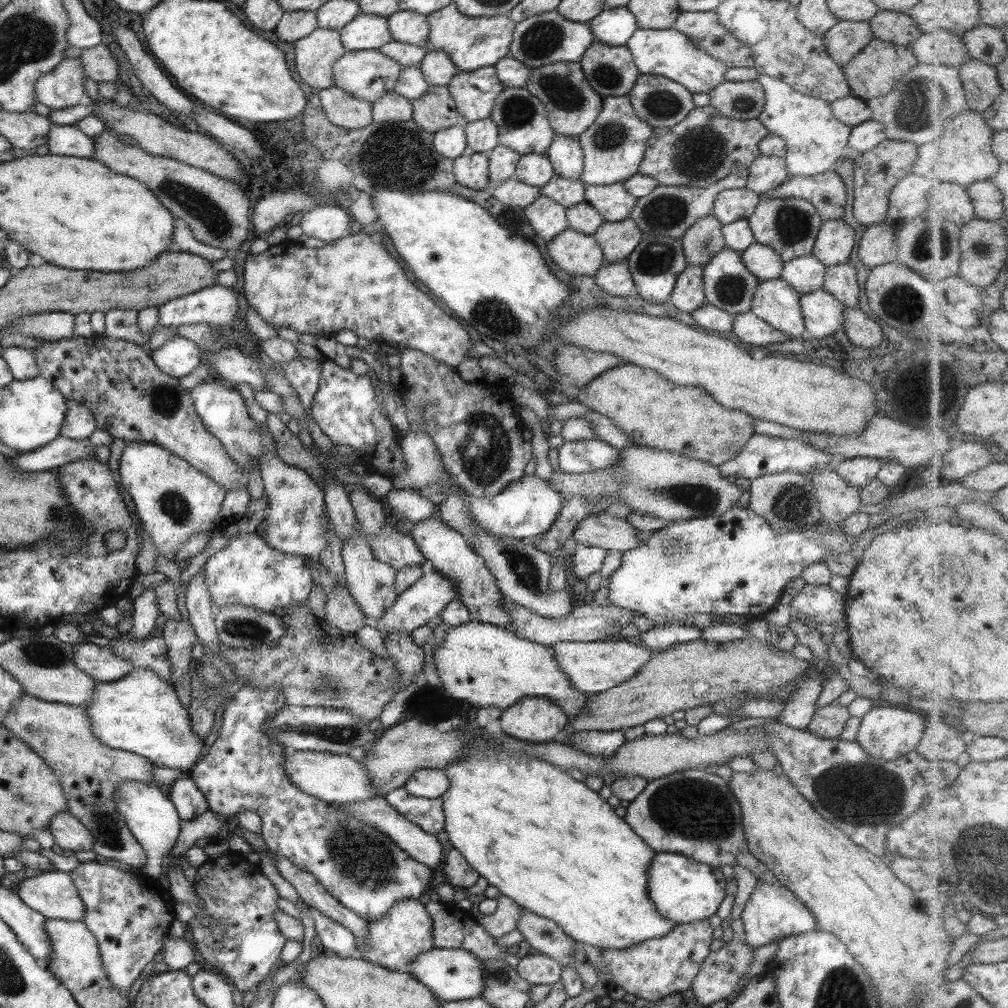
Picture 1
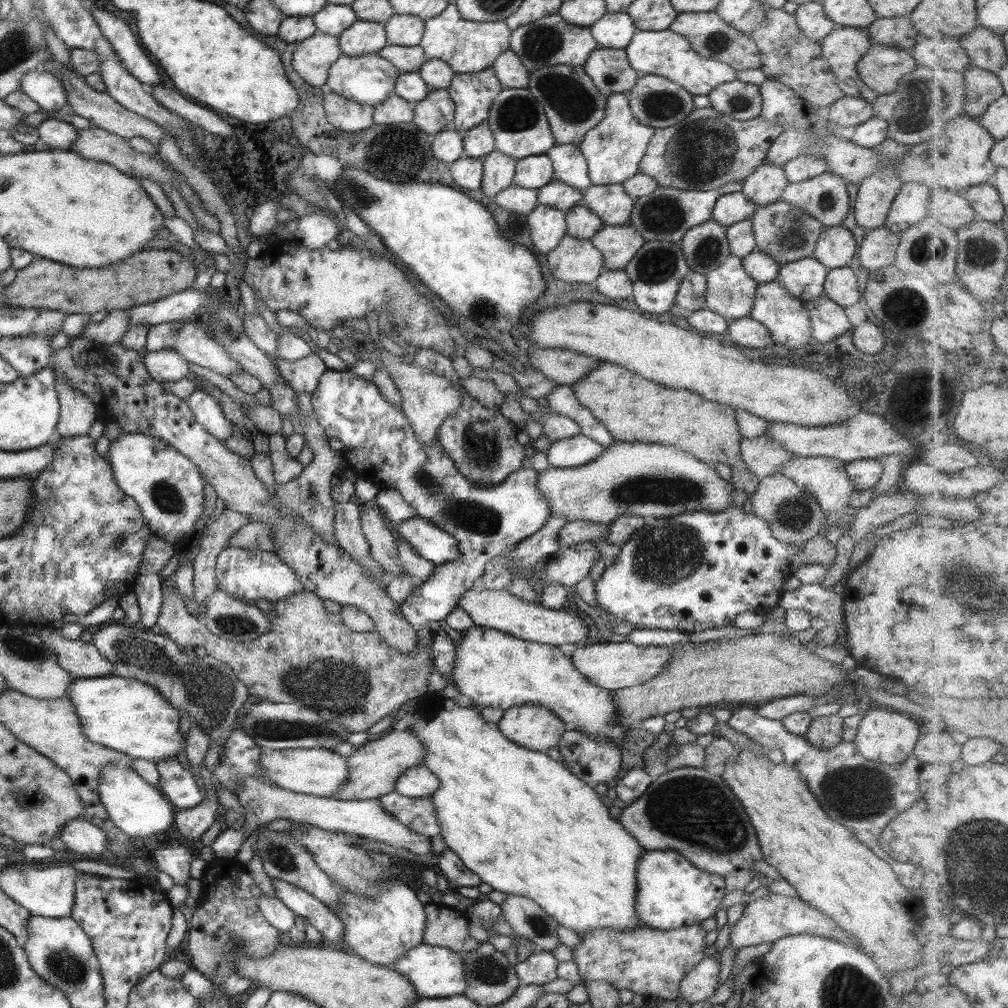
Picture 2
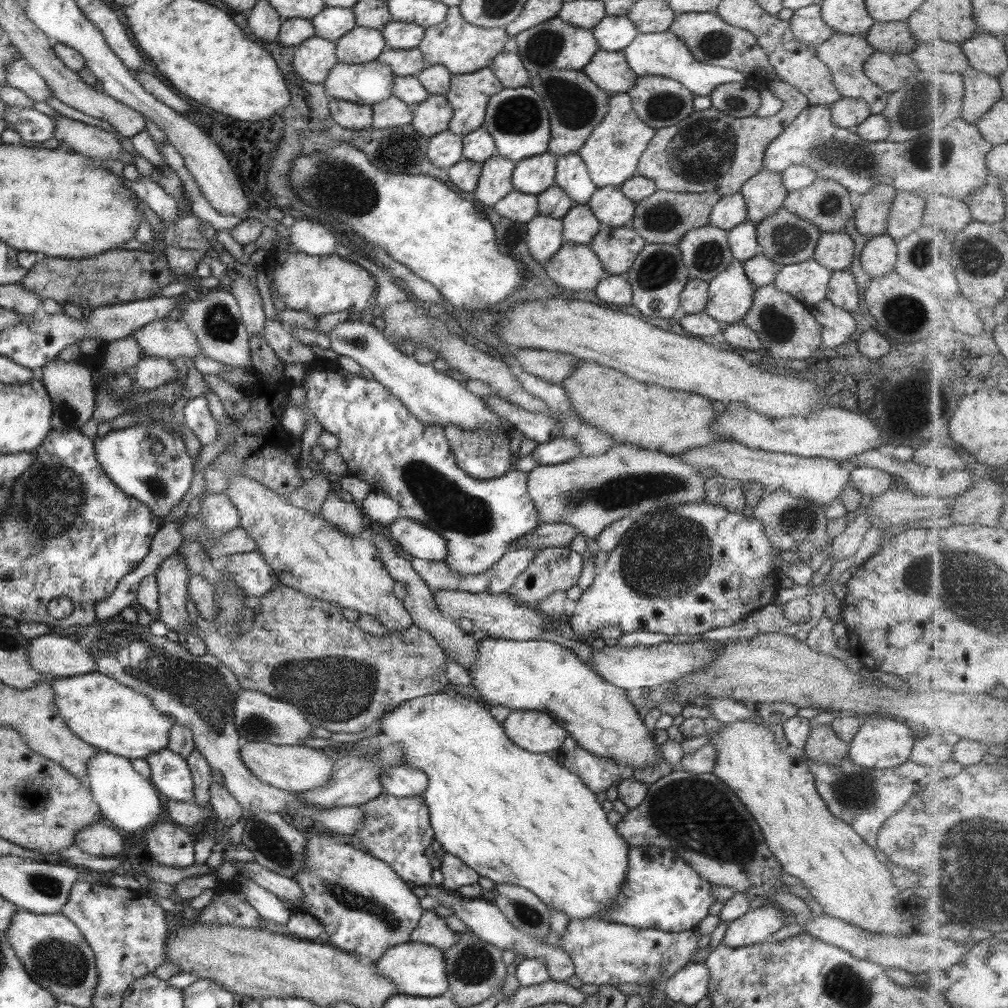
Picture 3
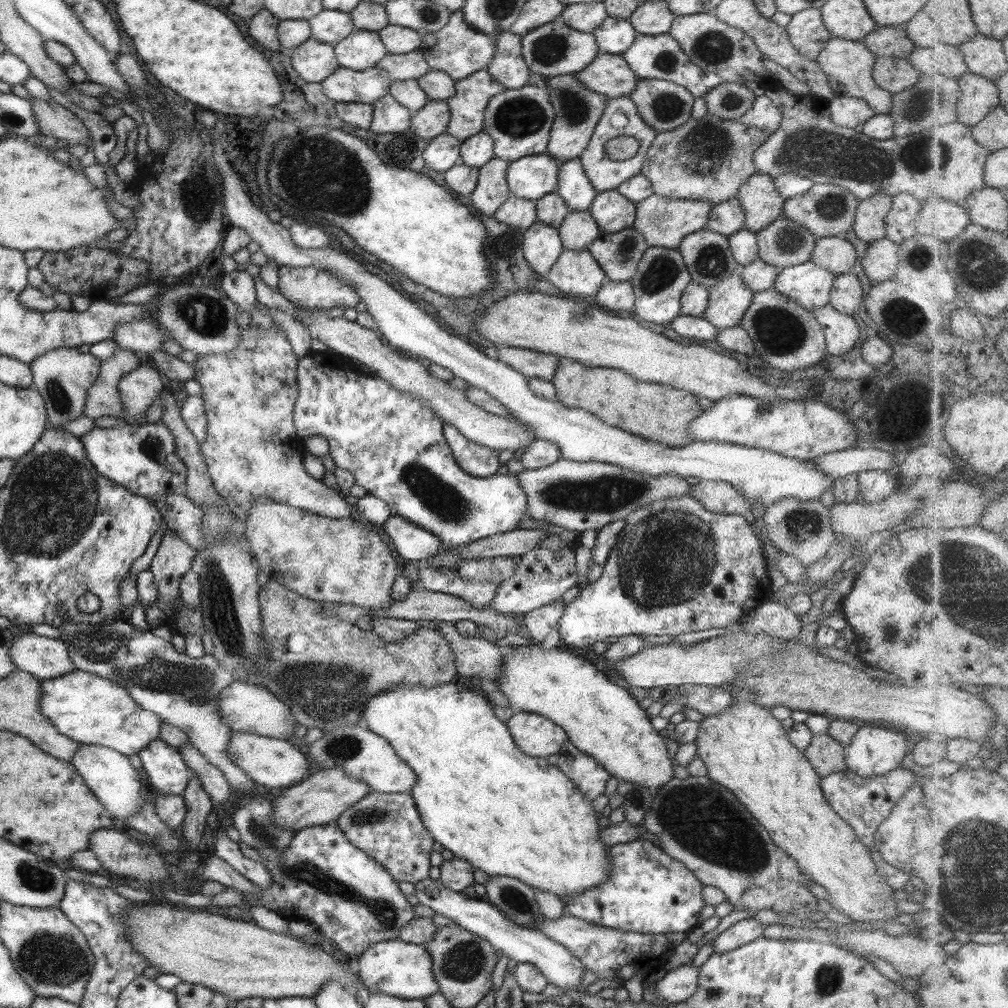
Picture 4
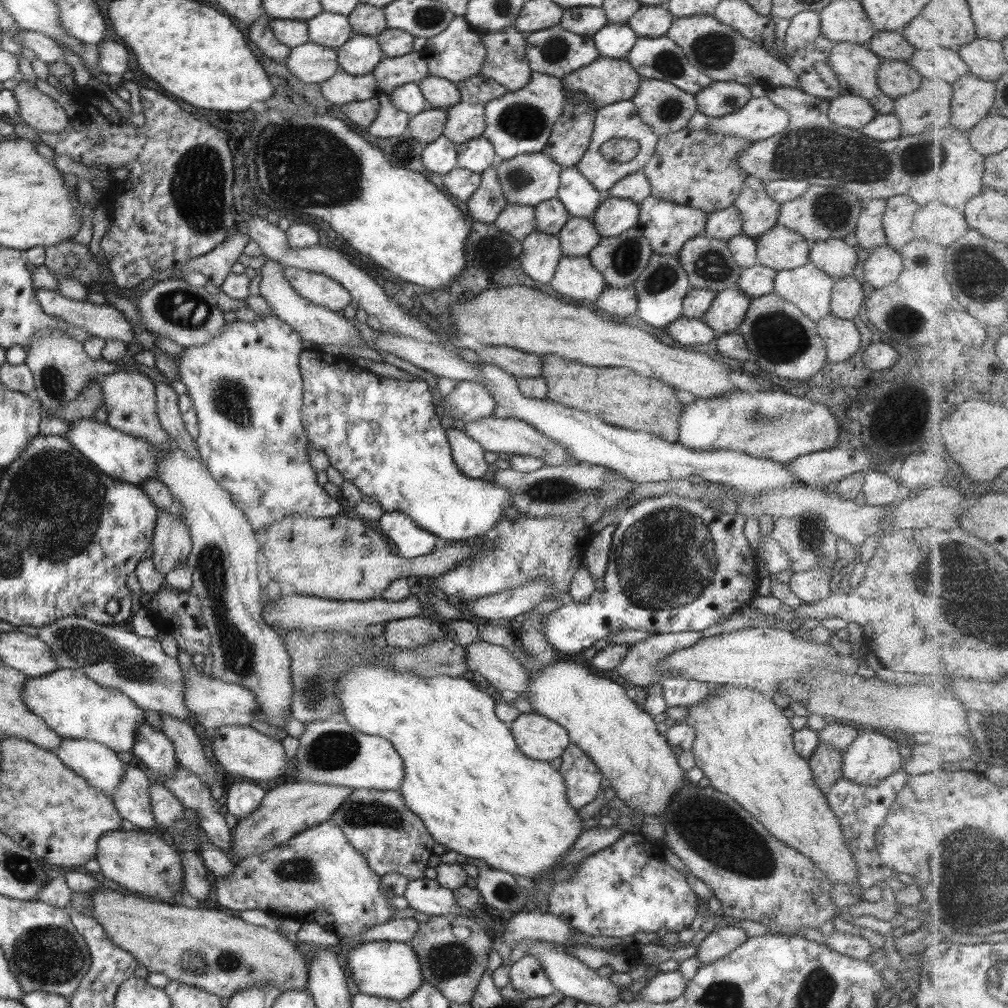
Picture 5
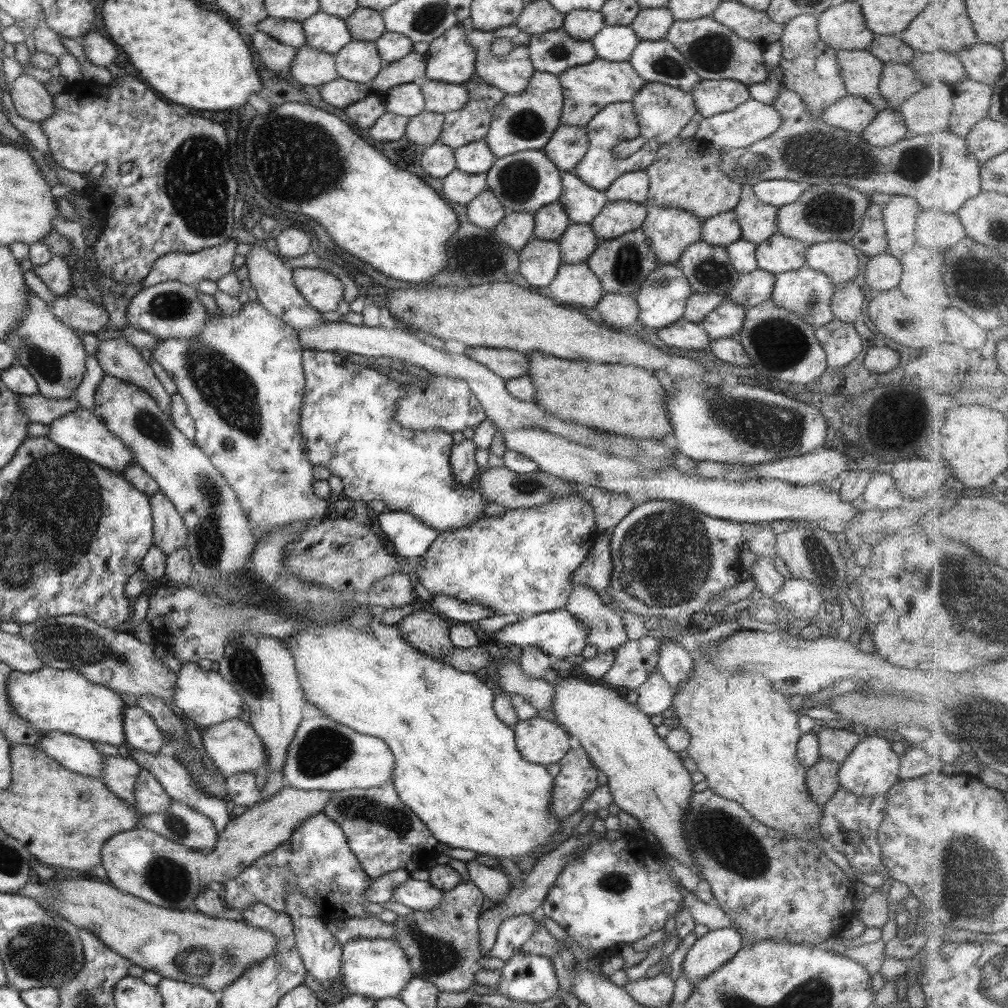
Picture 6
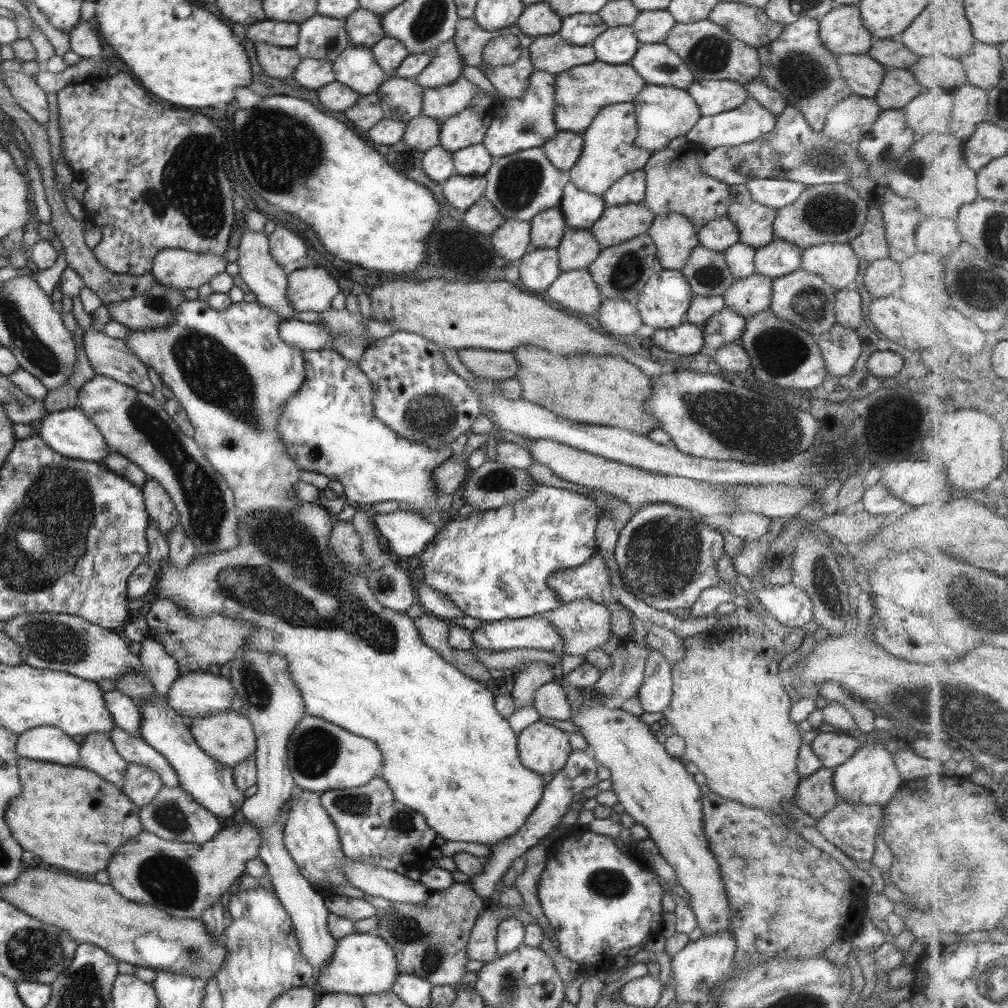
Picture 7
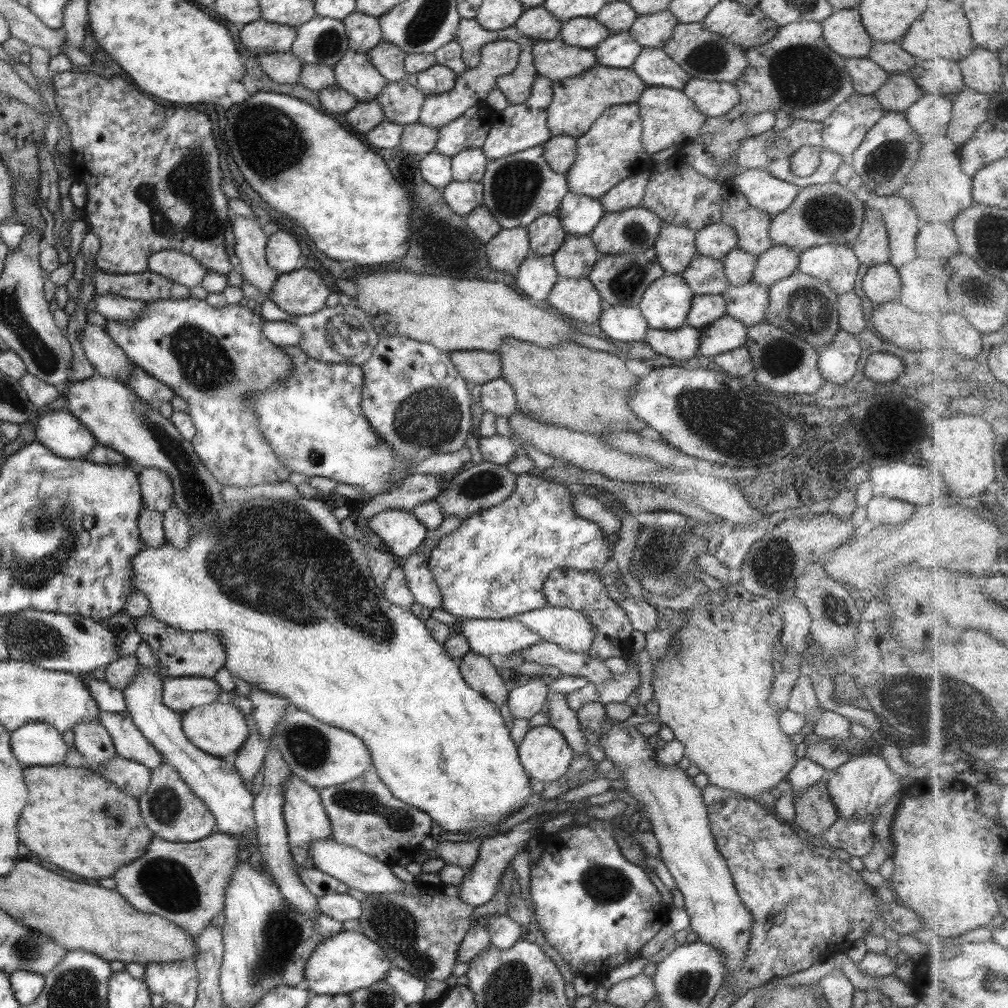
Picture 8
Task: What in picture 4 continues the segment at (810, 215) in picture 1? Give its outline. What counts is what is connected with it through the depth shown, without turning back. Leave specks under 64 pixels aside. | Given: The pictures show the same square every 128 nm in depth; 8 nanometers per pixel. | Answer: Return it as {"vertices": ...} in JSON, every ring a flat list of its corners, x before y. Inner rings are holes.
{"vertices":[[780,215,769,226,756,232,758,258,783,269,810,260,816,237]]}

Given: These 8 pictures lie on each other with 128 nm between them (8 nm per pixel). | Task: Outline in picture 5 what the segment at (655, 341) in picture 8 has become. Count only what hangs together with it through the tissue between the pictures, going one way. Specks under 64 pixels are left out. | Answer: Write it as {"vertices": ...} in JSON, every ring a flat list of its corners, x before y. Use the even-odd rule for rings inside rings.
{"vertices":[[679,317,667,326,669,338,679,342,687,348,689,345,696,346,707,344,717,336,702,320]]}

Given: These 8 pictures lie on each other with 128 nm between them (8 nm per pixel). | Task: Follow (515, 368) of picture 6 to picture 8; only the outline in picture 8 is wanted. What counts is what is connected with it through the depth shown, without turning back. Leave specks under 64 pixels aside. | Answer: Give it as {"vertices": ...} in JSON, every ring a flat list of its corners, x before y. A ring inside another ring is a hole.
{"vertices":[[451,351,447,354,451,365,468,385,483,385,501,376,501,362,496,351]]}

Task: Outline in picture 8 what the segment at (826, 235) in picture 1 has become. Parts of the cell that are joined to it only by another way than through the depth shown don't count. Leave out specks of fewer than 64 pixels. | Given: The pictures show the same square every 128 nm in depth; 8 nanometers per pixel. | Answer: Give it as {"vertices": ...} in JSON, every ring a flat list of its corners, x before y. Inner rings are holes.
{"vertices":[[822,244,798,253,796,270,818,278,836,295,853,291,860,262,845,244]]}

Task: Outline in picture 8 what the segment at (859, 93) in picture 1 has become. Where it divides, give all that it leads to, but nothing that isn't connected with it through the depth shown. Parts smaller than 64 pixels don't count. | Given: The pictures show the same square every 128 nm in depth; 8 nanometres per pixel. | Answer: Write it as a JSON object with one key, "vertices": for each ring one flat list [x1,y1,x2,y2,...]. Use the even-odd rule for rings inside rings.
{"vertices":[[889,74,885,84,882,84,873,94,881,108,889,112,902,112,922,97,922,90,909,76]]}

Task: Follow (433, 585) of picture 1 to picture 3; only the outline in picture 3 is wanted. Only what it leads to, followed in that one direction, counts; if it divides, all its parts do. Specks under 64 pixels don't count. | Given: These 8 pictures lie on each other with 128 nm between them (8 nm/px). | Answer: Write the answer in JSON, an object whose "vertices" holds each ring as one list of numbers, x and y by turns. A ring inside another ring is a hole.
{"vertices":[[315,358,309,362,311,368,307,370,305,374,305,382,303,382,303,404,301,406,295,406,295,404,288,405,282,412,279,424,281,428,285,430,287,436,291,439,301,438,303,435,303,429,305,429,305,416,313,416,313,419,319,423,322,431,328,432,337,437,339,443,335,449,336,453,343,459,345,466,348,468,348,476,357,477,359,480,366,482,371,486,372,491,378,491,383,495,389,497,389,499,395,501,401,509,399,516,415,520,418,523,421,522,429,530,436,532,441,538,446,540,447,554,444,556,444,563,454,573,460,575,474,575,480,572,485,572,490,566,493,566,501,557,505,551,513,550,510,548,511,541,519,538,521,535,526,535,531,532,535,526,539,524,537,513,531,499,527,495,526,488,526,473,517,471,517,469,505,471,501,476,494,479,485,479,478,481,469,475,466,475,454,461,454,456,450,451,447,440,445,439,443,427,435,426,433,424,421,424,417,418,413,418,413,415,409,412,409,409,405,408,395,396,392,396,381,384,378,384,376,380,373,380,366,374,349,374,337,365,336,360,319,359]]}

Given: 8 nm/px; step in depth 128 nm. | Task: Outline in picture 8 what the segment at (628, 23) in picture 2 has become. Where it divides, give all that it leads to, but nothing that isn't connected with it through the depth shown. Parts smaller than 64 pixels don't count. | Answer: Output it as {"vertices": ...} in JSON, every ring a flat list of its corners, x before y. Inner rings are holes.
{"vertices":[[621,30,610,33,591,51,598,64,609,68,630,68,641,49,628,31]]}

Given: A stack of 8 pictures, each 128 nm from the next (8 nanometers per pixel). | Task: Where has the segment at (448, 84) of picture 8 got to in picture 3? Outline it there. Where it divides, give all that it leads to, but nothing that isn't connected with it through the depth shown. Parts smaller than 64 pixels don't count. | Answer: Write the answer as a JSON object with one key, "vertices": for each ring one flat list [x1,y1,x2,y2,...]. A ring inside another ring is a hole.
{"vertices":[[457,6,448,7,445,19,440,24,433,27,424,28,424,35,416,46,423,55,427,65,440,64,445,67,452,75,469,74,476,70,481,70,489,66,494,56,501,52,503,43,509,38,504,28,481,28,475,27,465,23,460,14]]}

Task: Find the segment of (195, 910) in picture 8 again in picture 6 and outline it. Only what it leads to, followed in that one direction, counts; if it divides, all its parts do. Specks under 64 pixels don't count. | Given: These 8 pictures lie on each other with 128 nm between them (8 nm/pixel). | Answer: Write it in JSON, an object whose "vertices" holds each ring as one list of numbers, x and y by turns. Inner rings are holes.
{"vertices":[[289,786,267,800,255,802,243,814,231,817,217,833,213,852,201,854,174,844,142,827,117,832,101,848,101,863,110,885,125,894,169,911,195,912,195,897,210,886,221,890,225,881,239,875,257,858,289,840,297,825,313,813,321,813,329,791,297,790]]}

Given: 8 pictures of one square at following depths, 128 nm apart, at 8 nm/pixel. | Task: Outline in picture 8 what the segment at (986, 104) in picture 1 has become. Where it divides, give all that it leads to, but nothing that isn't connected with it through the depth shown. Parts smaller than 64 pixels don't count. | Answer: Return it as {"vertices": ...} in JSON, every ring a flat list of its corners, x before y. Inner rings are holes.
{"vertices":[[965,87,953,100,947,136,960,148,988,121,990,95]]}

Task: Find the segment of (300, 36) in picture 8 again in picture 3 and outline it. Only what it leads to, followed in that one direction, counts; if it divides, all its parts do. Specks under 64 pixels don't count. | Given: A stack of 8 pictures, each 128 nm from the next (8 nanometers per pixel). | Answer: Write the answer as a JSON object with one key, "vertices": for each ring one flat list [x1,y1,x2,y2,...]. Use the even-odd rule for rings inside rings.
{"vertices":[[325,7,310,24,314,28,314,35,331,42,341,38,346,32,355,28,354,15,351,8]]}

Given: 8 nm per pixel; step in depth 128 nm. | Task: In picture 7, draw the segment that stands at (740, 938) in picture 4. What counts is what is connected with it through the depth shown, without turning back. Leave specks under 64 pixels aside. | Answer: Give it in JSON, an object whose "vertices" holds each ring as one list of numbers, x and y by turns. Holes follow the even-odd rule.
{"vertices":[[730,931,716,932,713,936,701,936,689,941,670,958,670,981,675,983,675,998,679,1003,700,1004,707,999,709,991,721,981,721,977,732,968,735,954,734,936]]}

